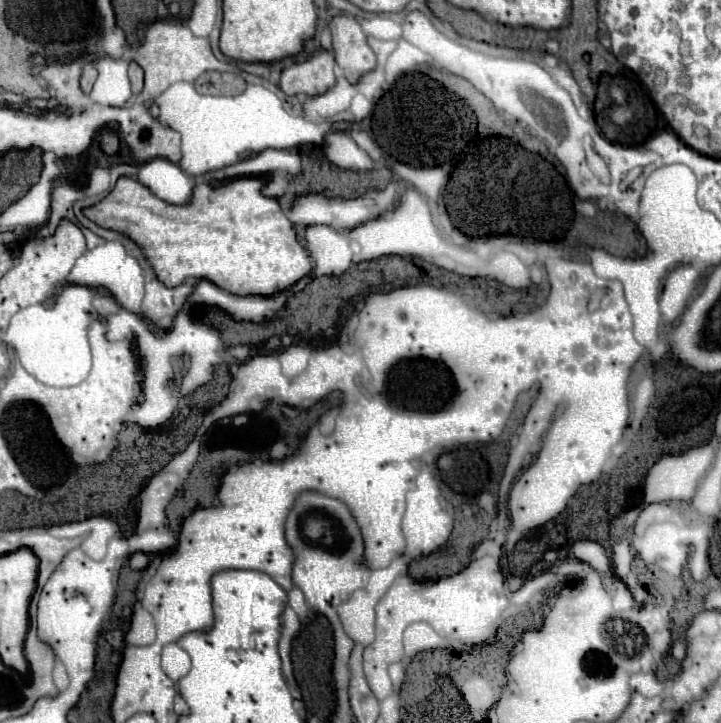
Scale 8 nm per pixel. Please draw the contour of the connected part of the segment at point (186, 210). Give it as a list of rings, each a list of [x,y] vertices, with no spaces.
[[[254,176],[236,178],[218,188],[210,184],[200,184],[194,188],[192,200],[186,206],[172,206],[156,198],[140,182],[132,178],[120,178],[116,188],[100,204],[84,210],[84,216],[102,228],[116,230],[134,240],[142,248],[156,278],[166,284],[166,288],[180,286],[188,278],[194,278],[210,280],[226,292],[238,296],[274,296],[294,286],[304,276],[310,276],[312,258],[308,250],[298,242],[296,228],[282,212],[278,200],[262,194],[264,184],[266,182],[262,178]]]

